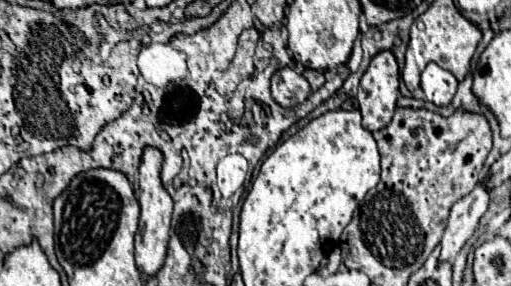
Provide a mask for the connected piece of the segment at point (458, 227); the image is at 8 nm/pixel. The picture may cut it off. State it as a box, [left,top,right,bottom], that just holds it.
[439,178,489,262]

